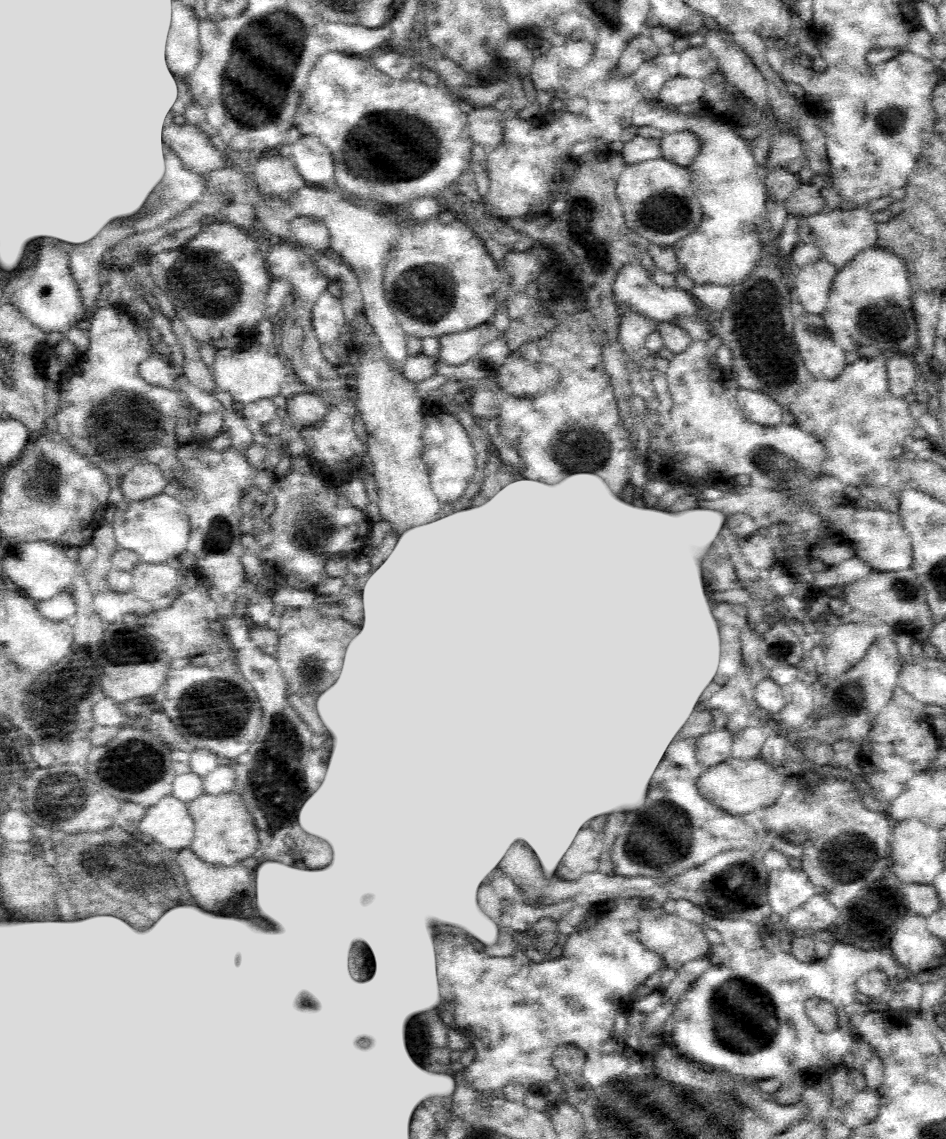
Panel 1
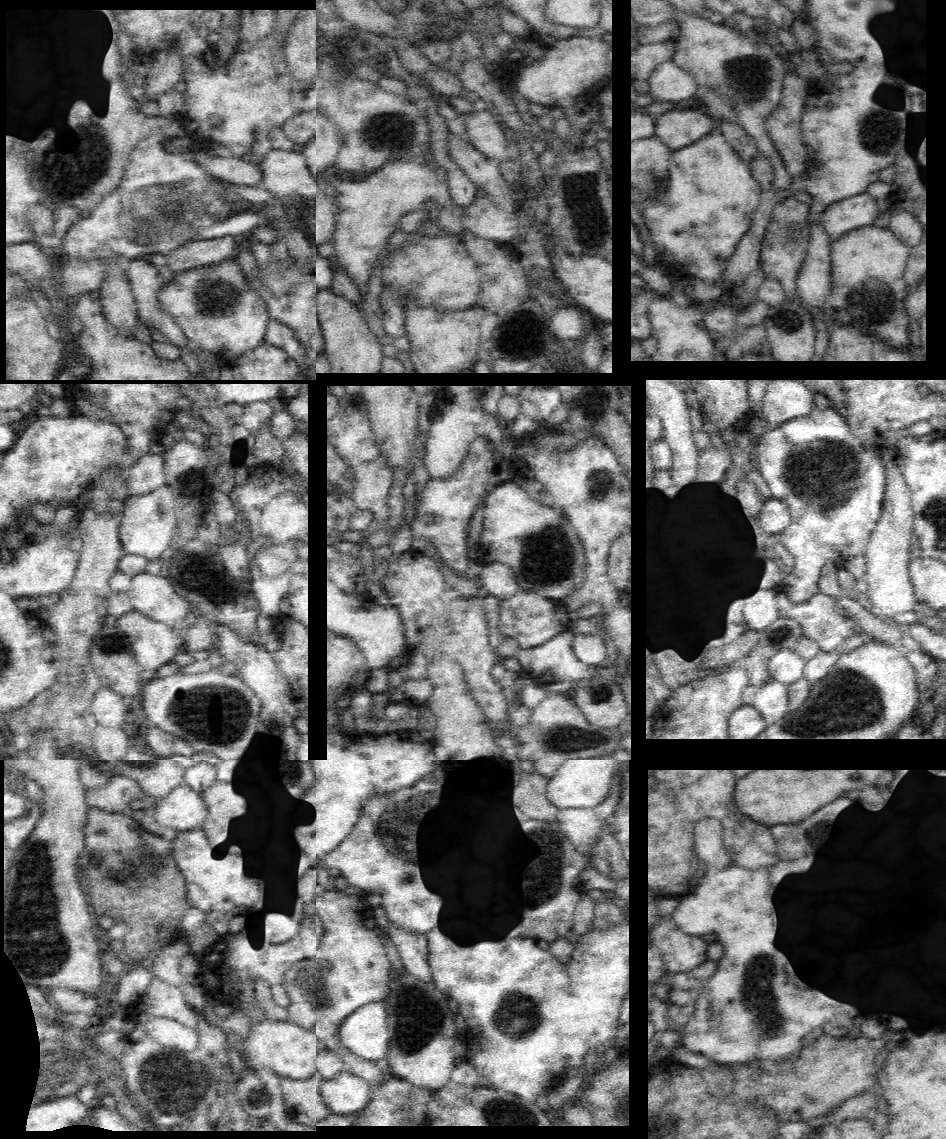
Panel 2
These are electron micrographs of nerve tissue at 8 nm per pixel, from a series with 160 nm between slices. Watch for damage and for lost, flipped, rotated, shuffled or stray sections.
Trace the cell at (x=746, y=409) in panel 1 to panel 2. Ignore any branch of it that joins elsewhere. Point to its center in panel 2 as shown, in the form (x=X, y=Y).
(x=785, y=398)

